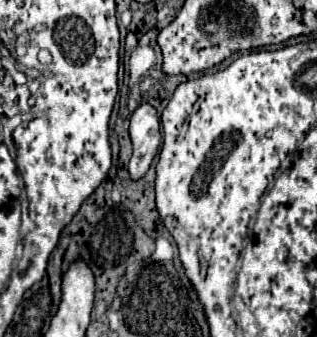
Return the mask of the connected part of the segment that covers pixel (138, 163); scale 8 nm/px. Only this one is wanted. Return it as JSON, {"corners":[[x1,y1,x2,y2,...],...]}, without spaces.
{"corners":[[131,125,129,135,133,141,133,157,129,161,129,173,139,179,147,173,151,159,161,143,161,125]]}

